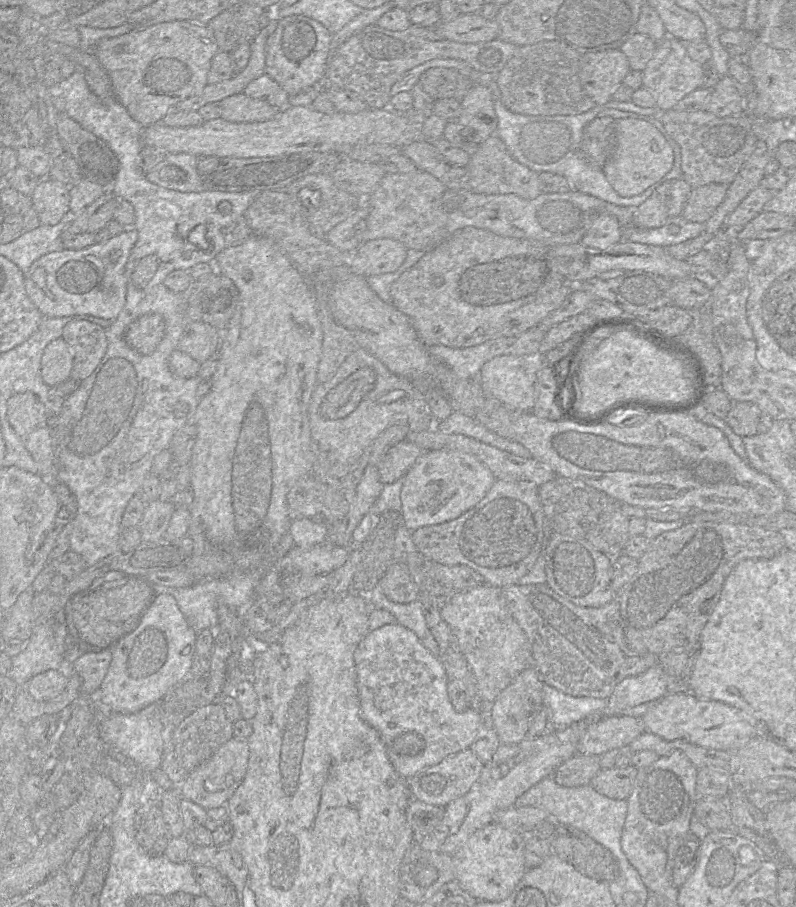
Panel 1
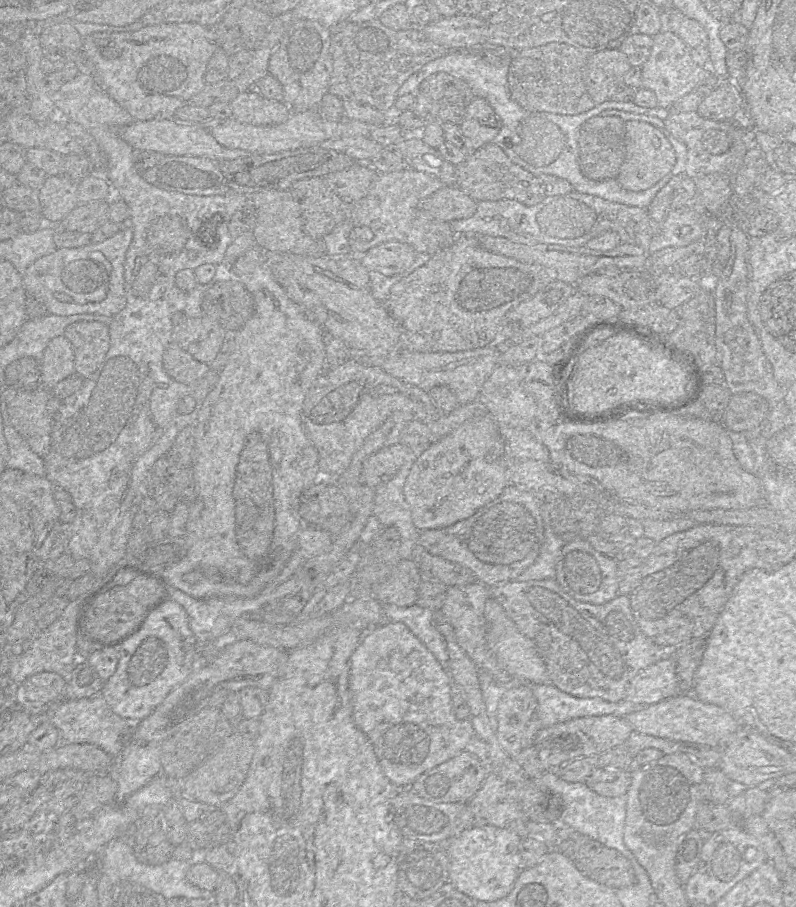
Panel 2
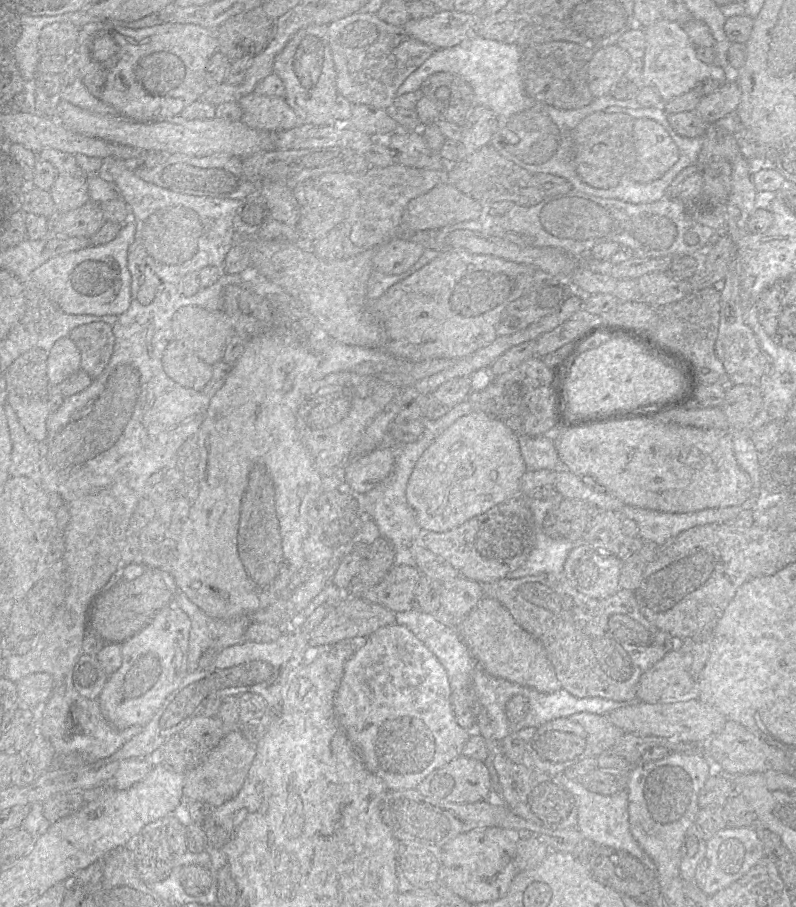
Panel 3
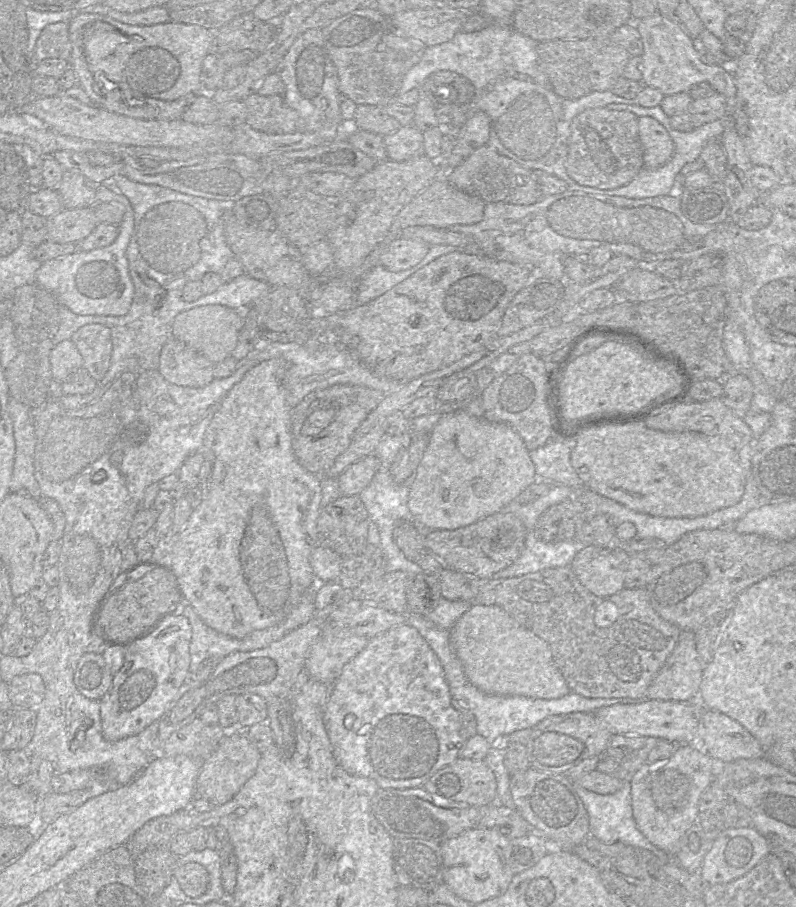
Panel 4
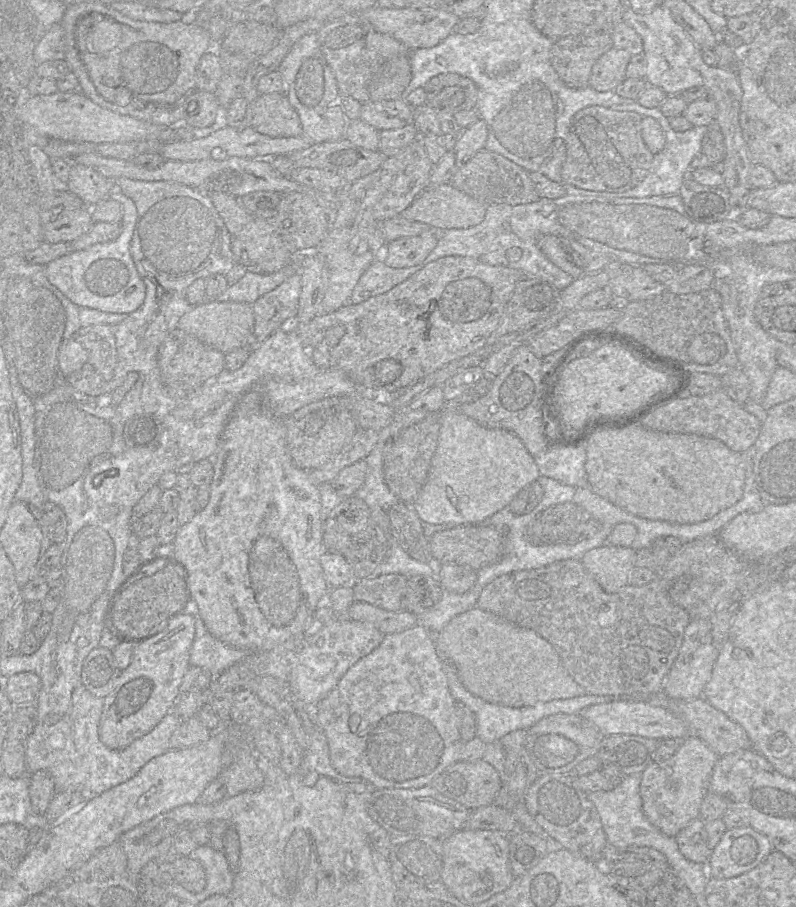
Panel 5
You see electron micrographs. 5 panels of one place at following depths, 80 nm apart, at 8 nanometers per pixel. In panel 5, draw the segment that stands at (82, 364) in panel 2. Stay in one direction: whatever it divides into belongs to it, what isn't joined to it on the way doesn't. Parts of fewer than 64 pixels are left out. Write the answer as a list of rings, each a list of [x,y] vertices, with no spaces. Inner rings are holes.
[[[91,325],[79,329],[73,339],[88,352],[87,362],[107,382],[112,379],[117,365],[116,340],[109,325]]]

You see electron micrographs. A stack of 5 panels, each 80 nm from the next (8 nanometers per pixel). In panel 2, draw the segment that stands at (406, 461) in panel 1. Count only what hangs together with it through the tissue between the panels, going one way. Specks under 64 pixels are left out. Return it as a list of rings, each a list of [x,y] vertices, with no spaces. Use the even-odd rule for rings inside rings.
[[[397,443],[371,455],[362,466],[361,482],[377,488],[392,479],[410,455],[411,448]]]

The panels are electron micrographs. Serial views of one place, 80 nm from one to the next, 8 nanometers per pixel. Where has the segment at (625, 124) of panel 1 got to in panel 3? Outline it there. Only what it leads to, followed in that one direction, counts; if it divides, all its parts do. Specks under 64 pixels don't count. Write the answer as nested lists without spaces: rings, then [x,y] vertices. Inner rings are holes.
[[[647,118],[634,119],[636,161],[630,178],[648,183],[661,178],[678,160],[678,148],[665,129]]]

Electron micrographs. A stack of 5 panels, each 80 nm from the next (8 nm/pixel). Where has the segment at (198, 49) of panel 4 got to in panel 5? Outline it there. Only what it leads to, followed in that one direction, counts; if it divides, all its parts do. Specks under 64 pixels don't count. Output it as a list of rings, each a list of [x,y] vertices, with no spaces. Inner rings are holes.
[[[87,2],[66,7],[61,21],[64,30],[65,61],[79,81],[79,91],[95,104],[114,113],[161,126],[176,126],[184,123],[186,107],[190,97],[199,91],[197,68],[203,55],[213,48],[211,37],[206,29],[193,23],[176,21],[158,23],[133,20],[101,2]],[[92,12],[112,19],[122,30],[120,43],[112,51],[98,55],[88,50],[87,31],[80,30],[80,21]]]

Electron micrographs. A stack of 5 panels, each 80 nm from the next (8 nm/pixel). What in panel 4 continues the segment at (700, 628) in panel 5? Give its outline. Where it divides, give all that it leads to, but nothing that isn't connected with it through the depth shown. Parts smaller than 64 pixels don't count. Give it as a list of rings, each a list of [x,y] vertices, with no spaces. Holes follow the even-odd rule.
[[[682,631],[678,643],[649,685],[645,698],[697,702],[705,668],[695,643],[695,633]]]

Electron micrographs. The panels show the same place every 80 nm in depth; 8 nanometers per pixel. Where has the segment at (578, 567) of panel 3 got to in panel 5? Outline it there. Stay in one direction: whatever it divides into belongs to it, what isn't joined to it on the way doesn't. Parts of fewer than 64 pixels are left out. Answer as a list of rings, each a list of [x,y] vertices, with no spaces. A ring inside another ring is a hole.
[[[609,544],[587,551],[581,559],[586,571],[608,593],[615,593],[629,585],[636,551],[631,547],[615,547]]]

